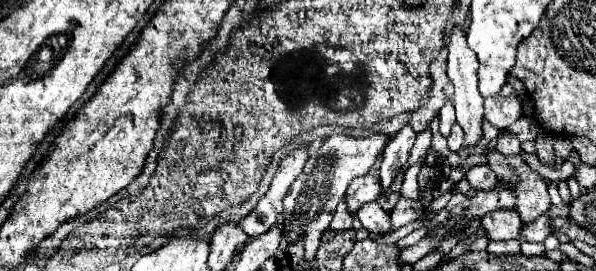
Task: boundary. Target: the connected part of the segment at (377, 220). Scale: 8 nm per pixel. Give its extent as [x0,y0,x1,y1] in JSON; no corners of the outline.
[355,202,391,232]

